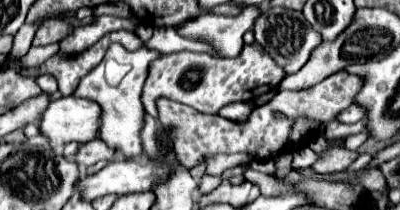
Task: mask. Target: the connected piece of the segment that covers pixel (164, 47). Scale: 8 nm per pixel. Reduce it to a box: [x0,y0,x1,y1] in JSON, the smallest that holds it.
[146,27,222,57]

